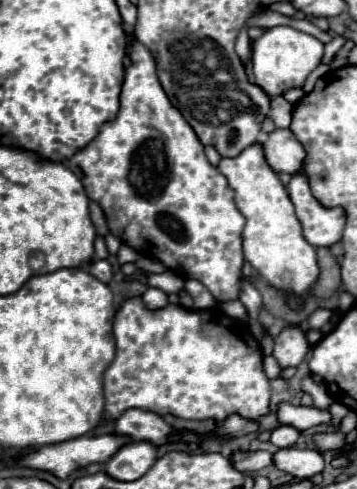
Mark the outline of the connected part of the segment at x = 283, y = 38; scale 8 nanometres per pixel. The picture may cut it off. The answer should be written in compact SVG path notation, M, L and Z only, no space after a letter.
M289 25L271 27L261 37L257 37L251 47L251 69L257 85L269 95L281 95L291 87L301 87L307 75L321 63L323 49L325 45L313 35L297 31Z

